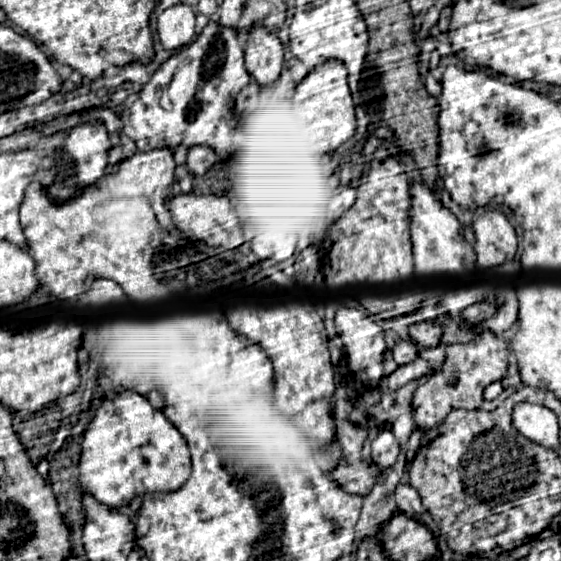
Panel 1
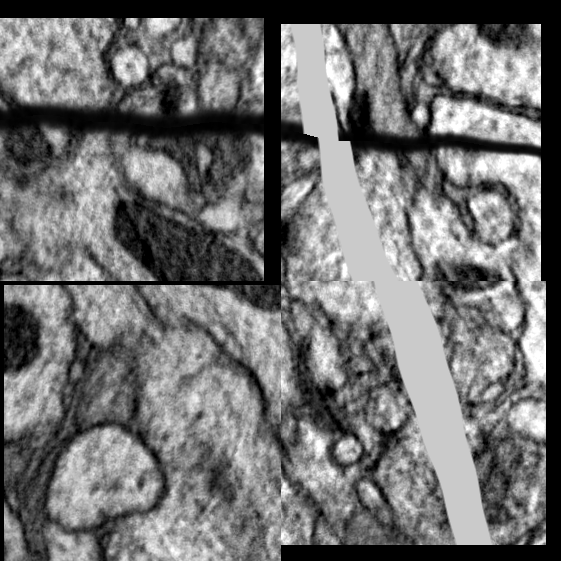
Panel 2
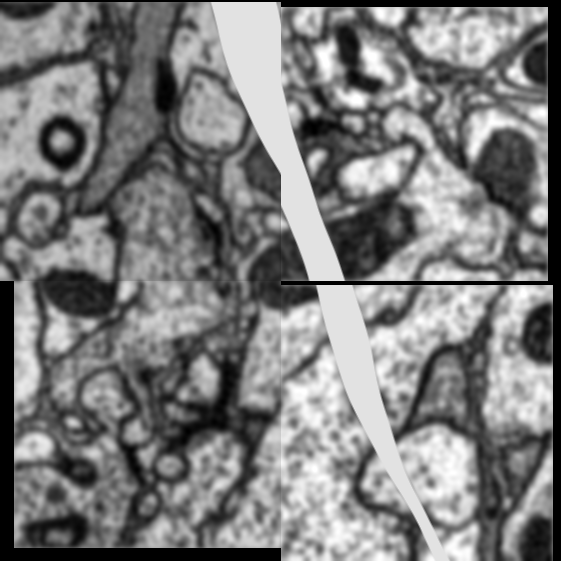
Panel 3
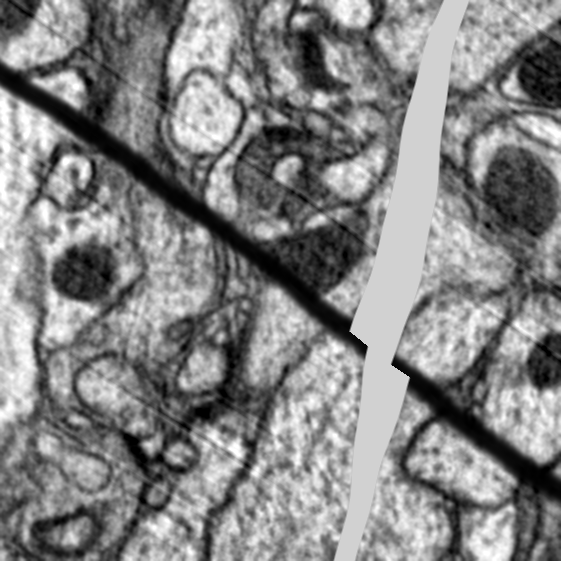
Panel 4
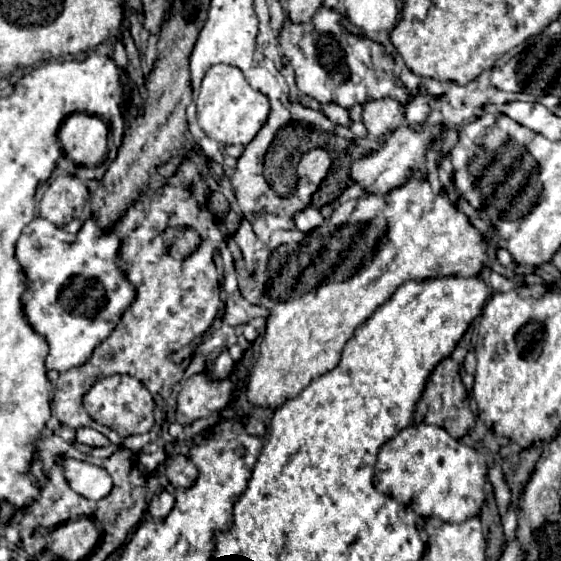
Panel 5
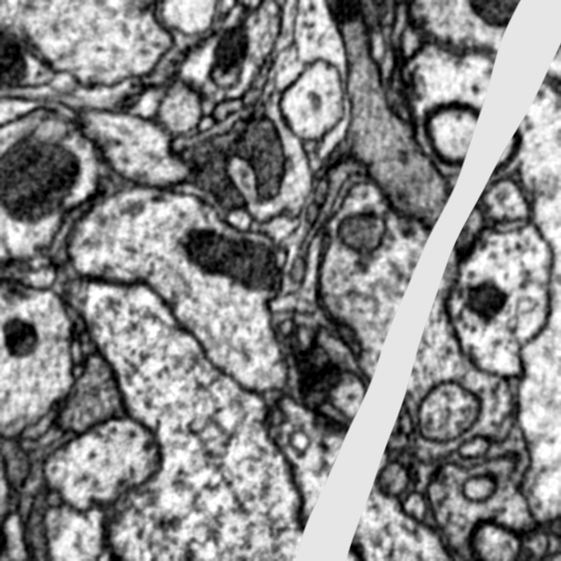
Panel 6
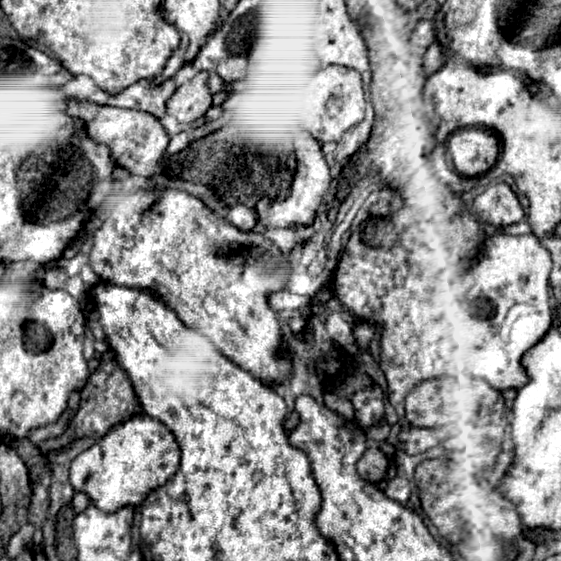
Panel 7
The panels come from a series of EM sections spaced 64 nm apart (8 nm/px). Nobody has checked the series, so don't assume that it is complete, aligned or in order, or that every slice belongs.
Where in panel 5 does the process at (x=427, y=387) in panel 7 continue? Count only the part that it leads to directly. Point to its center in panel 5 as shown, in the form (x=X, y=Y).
(x=120, y=402)

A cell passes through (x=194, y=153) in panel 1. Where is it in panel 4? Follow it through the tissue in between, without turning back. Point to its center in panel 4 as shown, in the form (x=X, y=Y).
(x=317, y=124)

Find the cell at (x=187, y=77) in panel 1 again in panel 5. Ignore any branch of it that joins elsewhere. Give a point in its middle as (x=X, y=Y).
(x=315, y=51)

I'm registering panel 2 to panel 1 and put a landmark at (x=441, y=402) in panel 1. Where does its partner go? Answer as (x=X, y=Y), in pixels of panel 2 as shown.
(x=406, y=407)

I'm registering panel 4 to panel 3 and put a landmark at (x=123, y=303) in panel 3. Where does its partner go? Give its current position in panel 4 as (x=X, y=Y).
(x=125, y=286)

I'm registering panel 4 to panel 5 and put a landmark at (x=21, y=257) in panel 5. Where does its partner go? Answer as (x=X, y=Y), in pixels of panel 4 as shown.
(x=23, y=237)

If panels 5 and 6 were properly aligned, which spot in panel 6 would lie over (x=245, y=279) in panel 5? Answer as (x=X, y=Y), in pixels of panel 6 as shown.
(x=298, y=272)

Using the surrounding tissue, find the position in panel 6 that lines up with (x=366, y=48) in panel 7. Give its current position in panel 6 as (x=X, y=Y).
(x=342, y=47)

